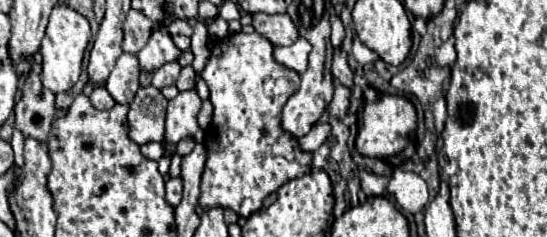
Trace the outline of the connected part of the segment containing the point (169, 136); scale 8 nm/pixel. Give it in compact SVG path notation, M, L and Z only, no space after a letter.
M195 90L179 92L167 106L165 120L165 140L177 144L179 140L191 136L197 142L205 140L205 132L197 124L197 114L201 110L201 98Z

